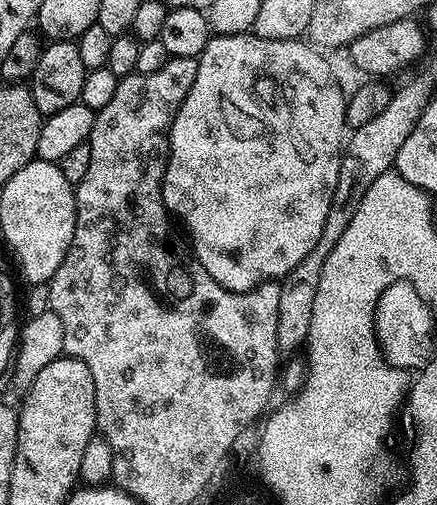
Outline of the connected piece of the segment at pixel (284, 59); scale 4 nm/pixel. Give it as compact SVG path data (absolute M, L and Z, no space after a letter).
M249 32L212 36L211 42L197 59L197 79L193 79L193 87L189 87L189 95L185 95L171 124L171 150L167 153L167 170L163 176L163 204L172 218L187 228L193 256L201 263L201 267L205 267L205 271L209 271L209 275L213 275L217 283L221 283L221 287L244 293L265 281L282 279L289 271L293 271L293 267L297 267L297 263L301 263L301 259L305 259L305 255L309 255L309 251L313 251L317 239L321 239L321 231L329 215L329 203L333 203L333 191L337 191L337 175L341 171L347 125L345 89L343 93L330 63L322 56L326 57L316 46L303 39L270 41Z

